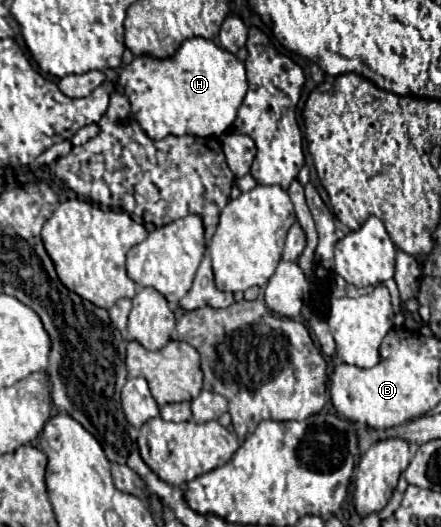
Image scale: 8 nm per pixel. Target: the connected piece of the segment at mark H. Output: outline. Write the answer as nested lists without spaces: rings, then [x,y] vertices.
[[[205,38],[185,40],[169,58],[135,56],[123,66],[117,84],[129,98],[131,116],[151,140],[173,136],[221,136],[225,134],[247,94],[247,74],[235,54]]]

